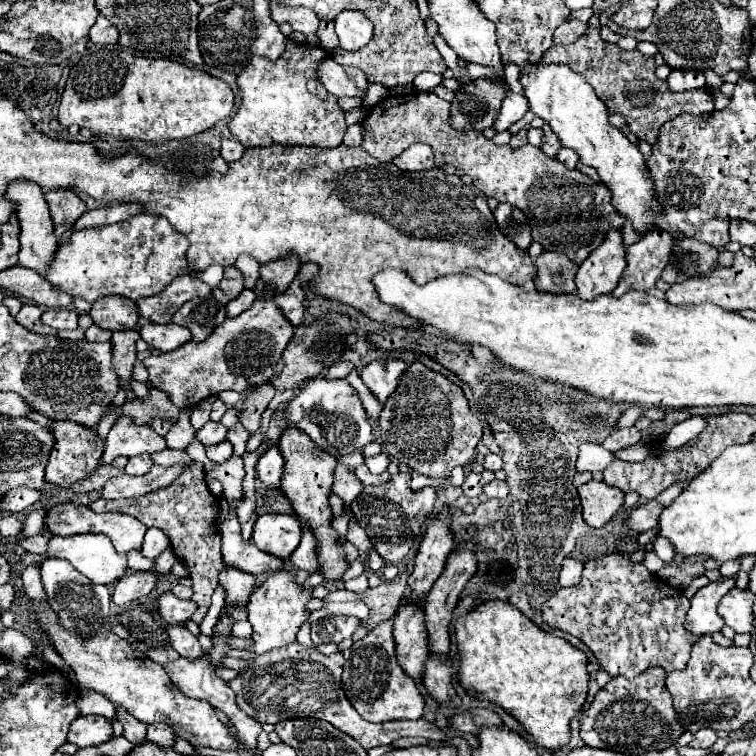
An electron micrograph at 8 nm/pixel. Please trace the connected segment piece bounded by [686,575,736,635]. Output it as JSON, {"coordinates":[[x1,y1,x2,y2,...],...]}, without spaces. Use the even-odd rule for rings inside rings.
{"coordinates":[[724,577,720,581,710,581,692,597,692,607,686,615,686,629,694,635,708,635,724,627,724,619,718,615,718,603,736,585,734,577]]}

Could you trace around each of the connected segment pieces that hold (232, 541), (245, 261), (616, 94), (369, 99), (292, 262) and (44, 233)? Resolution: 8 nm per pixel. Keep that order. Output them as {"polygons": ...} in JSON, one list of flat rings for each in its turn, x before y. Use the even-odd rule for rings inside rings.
{"polygons":[[[228,513,220,527,222,535,222,559,224,567,236,567,244,573,258,575,282,567,282,559,262,553,252,541,244,541,240,535,240,523,236,513]],[[242,255,242,257,238,257,234,267,244,275,244,287,254,289,256,281,258,281,258,261,254,261,248,255]],[[592,29,590,33,582,35,578,41,570,45,552,45,540,61,546,63,566,63,570,65,576,73,582,73,586,81,594,87,598,97,606,103,610,113,620,113,626,117,630,131,640,139,650,145,658,141,660,127,670,121,672,117,680,113,706,113,714,111,714,95,708,87,702,89,692,89,672,93,666,85,666,81,660,81,654,75,656,63,654,57,642,55,640,51,624,51,616,43,606,43,600,37,600,29]],[[370,83,367,92,362,99,363,108,371,108,371,106,377,105,379,102,387,98,389,90,378,83],[370,106,370,107,367,107]],[[286,257,282,261,272,261,270,265,262,265,260,267,260,277,264,281,264,285,272,287,274,293,284,293,286,287,294,281,296,273,298,273,298,259,296,257]],[[14,181,8,185,8,193,6,197,14,203,18,203,16,215,20,221,20,253,18,253,18,263,36,271,38,275,46,275,48,269,54,263,54,253,58,249,58,241,54,235,54,227,50,221,50,211,48,205,44,201,42,191,38,189,38,185,30,183,30,181]]]}

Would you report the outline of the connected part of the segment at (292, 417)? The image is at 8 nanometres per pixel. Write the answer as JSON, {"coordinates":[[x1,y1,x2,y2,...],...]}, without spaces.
{"coordinates":[[310,379,288,403,286,417,290,425,304,431,320,449,332,453,334,457,362,451,368,443,374,441,372,425,366,417,366,411,362,409,358,393,354,393,354,387,350,387,346,379]]}

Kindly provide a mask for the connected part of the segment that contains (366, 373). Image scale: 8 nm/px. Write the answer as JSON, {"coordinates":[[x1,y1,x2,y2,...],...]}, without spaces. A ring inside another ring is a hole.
{"coordinates":[[400,359,372,361,362,367,360,377,380,401,386,401,386,397,396,389,398,377,404,373,404,369,406,369,406,363]]}

